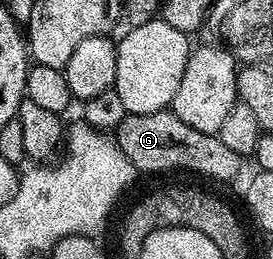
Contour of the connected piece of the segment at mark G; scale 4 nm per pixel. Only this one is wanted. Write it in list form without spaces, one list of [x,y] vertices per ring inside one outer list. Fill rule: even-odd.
[[[173,110],[135,116],[128,114],[116,129],[116,139],[120,150],[124,150],[139,173],[174,172],[183,168],[186,172],[199,172],[210,180],[230,180],[244,164],[243,157],[237,156],[229,146],[224,146],[217,134],[192,130],[192,126],[176,118]]]

